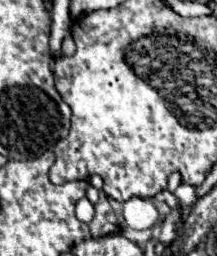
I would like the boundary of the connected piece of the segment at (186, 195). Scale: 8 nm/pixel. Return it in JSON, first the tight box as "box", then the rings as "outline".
{"box":[173,183,197,221],"outline":[[[181,183],[181,185],[173,191],[173,195],[175,195],[175,197],[177,197],[177,201],[179,201],[179,205],[177,205],[177,211],[181,213],[179,221],[185,221],[185,219],[189,217],[191,209],[193,209],[195,201],[197,201],[195,189],[193,189],[191,185],[187,185],[187,183]]]}

